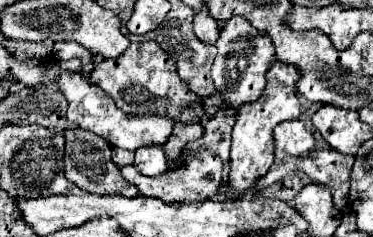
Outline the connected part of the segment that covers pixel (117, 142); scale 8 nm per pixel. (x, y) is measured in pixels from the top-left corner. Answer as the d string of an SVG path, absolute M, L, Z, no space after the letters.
M59 71L57 79L51 81L51 83L69 101L67 119L75 121L81 129L89 129L89 131L97 133L99 137L103 137L105 141L109 141L113 147L123 147L123 149L135 151L141 145L163 145L165 139L169 137L171 129L173 129L173 121L169 121L165 117L157 117L157 115L139 115L139 117L125 115L123 111L119 111L115 107L113 99L103 89L99 89L97 85L93 85L81 73Z

